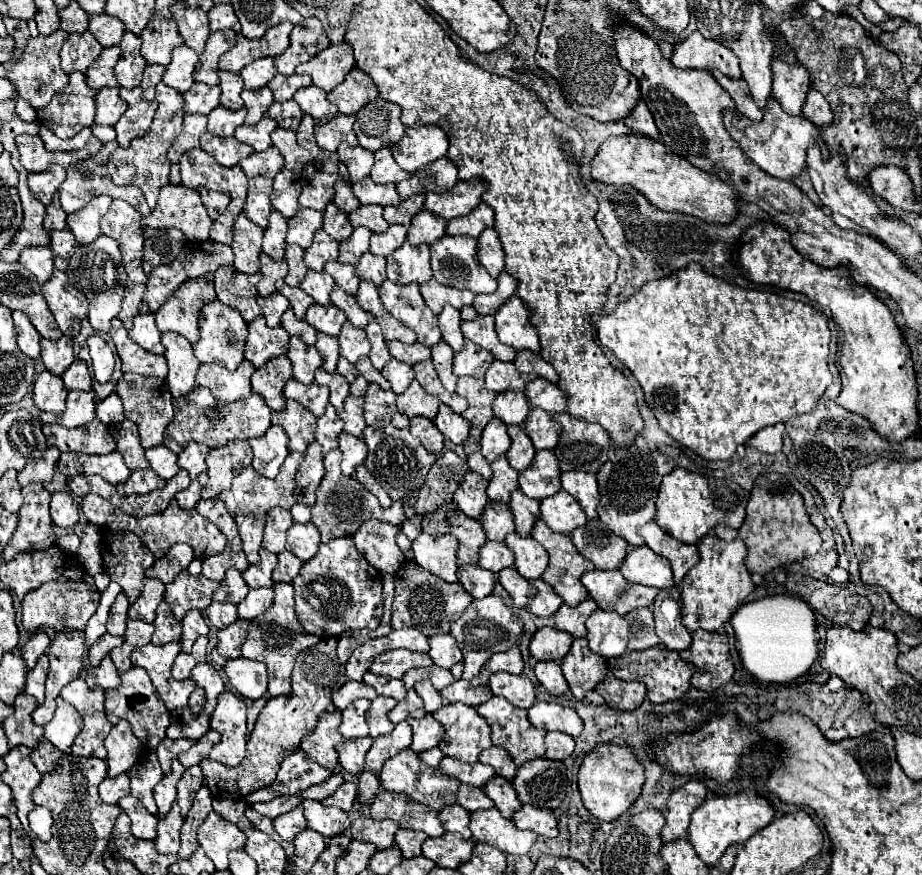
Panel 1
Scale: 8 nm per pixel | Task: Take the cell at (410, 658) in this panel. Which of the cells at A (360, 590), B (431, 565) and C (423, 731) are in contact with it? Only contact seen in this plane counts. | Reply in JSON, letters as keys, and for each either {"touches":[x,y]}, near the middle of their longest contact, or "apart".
{"A":"apart","B":"apart","C":"apart"}

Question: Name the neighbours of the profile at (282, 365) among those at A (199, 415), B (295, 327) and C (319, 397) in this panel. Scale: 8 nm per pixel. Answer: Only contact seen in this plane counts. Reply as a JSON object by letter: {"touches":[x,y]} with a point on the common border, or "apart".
{"A":{"touches":[263,399]},"B":"apart","C":{"touches":[284,387]}}

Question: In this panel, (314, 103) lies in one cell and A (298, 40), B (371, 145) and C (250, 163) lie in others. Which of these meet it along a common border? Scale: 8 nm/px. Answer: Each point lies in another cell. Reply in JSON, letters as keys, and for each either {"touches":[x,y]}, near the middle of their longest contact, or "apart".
{"A":"apart","B":"apart","C":"apart"}

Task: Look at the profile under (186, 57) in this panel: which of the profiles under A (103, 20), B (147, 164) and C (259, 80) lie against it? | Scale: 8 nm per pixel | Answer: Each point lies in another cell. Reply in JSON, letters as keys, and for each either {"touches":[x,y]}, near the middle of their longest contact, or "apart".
{"A":"apart","B":{"touches":[172,87]},"C":"apart"}

